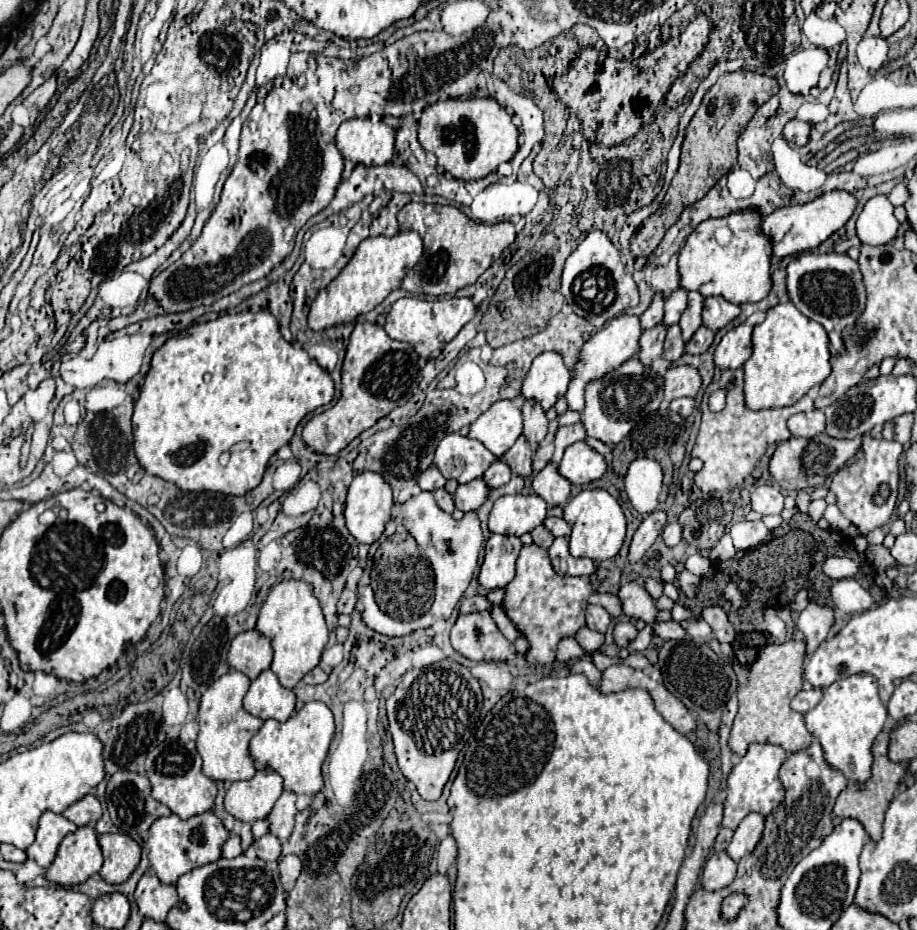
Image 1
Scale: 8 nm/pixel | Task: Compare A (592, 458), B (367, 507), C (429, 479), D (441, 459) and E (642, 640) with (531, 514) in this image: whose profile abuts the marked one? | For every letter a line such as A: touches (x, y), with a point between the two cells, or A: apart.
A: apart
B: apart
C: apart
D: apart
E: apart

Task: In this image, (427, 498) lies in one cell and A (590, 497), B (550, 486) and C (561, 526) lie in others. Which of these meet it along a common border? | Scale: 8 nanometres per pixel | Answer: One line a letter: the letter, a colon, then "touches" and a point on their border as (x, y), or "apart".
A: apart
B: apart
C: apart

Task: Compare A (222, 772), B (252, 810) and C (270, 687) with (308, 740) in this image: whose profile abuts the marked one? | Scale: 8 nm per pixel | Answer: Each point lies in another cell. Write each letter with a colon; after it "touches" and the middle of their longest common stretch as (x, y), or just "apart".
A: touches (249, 747)
B: touches (275, 772)
C: touches (279, 720)

